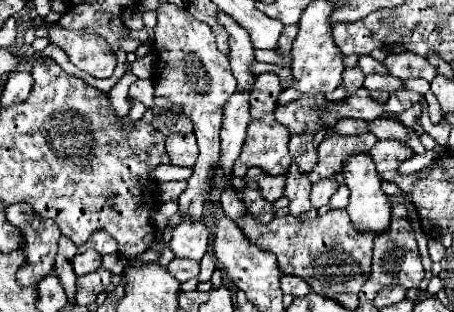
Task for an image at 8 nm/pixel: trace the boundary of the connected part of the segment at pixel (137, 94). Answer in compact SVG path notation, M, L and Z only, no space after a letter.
M138 79L130 85L130 93L128 93L130 101L142 101L148 109L152 109L154 103L154 87L150 79Z

